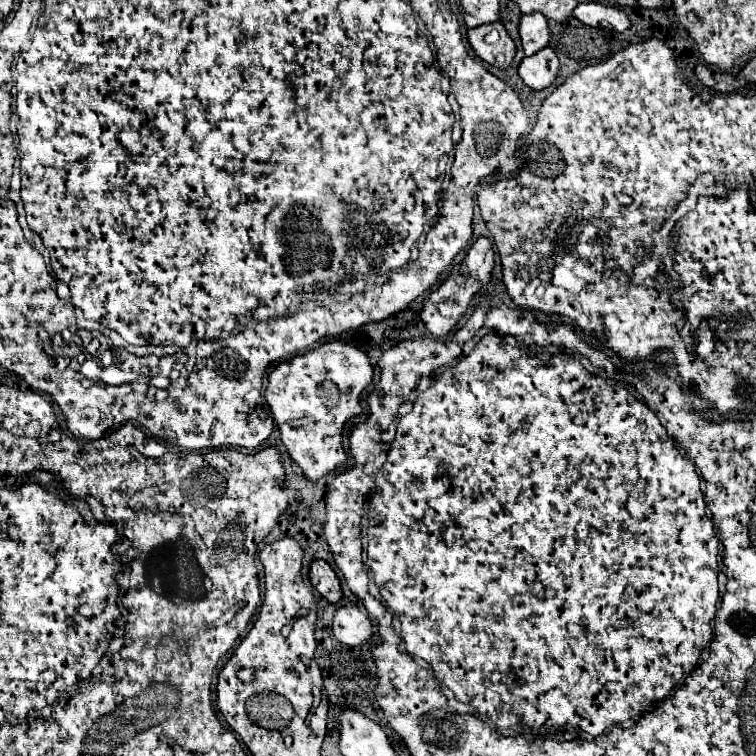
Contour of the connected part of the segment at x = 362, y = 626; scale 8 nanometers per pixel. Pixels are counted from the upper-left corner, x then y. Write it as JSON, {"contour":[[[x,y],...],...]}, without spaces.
{"contour":[[[345,605],[335,611],[333,635],[345,645],[363,645],[373,635],[371,617],[355,605]]]}

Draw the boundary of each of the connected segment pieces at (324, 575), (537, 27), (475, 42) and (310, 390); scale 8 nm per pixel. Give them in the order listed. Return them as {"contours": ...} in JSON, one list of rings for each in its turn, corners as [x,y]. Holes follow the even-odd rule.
{"contours":[[[[323,559],[313,561],[311,571],[309,571],[309,579],[313,583],[313,587],[329,601],[329,603],[339,603],[343,599],[343,589],[339,583],[339,577],[335,575],[335,571],[331,569],[331,565]]],[[[541,13],[523,15],[519,21],[519,35],[521,35],[525,55],[533,55],[533,53],[549,47],[551,31],[549,31],[547,17]]],[[[501,21],[497,23],[489,23],[489,25],[481,25],[481,27],[475,27],[475,29],[469,29],[469,45],[473,47],[473,51],[477,53],[477,57],[493,67],[499,67],[499,69],[507,69],[515,57],[515,43],[511,39],[511,35],[507,33],[507,29],[503,27]],[[489,31],[499,31],[501,39],[495,43],[495,45],[489,45],[485,43],[485,35]]],[[[339,341],[323,343],[305,355],[279,363],[271,371],[265,399],[279,425],[283,445],[309,481],[317,481],[347,463],[343,431],[351,419],[363,417],[361,393],[371,381],[369,357],[361,349]]]]}

